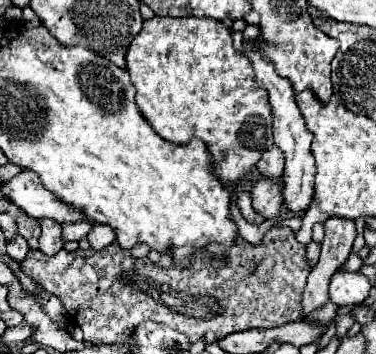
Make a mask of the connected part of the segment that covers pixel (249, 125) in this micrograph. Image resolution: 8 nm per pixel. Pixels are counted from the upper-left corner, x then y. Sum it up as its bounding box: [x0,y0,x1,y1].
[126,17,274,181]

